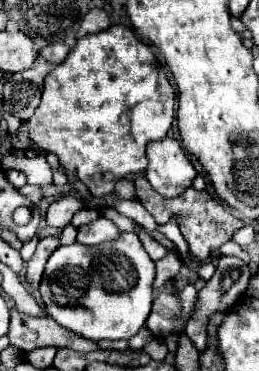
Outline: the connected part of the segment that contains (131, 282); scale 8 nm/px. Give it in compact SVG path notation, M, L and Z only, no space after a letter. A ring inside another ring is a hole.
M124 232L120 240L116 242L104 242L100 246L84 246L84 244L70 244L70 246L58 246L54 254L48 258L44 280L42 280L42 300L44 310L48 316L52 316L60 326L80 334L88 340L120 340L120 338L132 338L146 322L152 306L152 282L154 282L154 262L142 248L142 242L136 234ZM68 288L78 290L78 298L70 302L72 298L66 294Z

